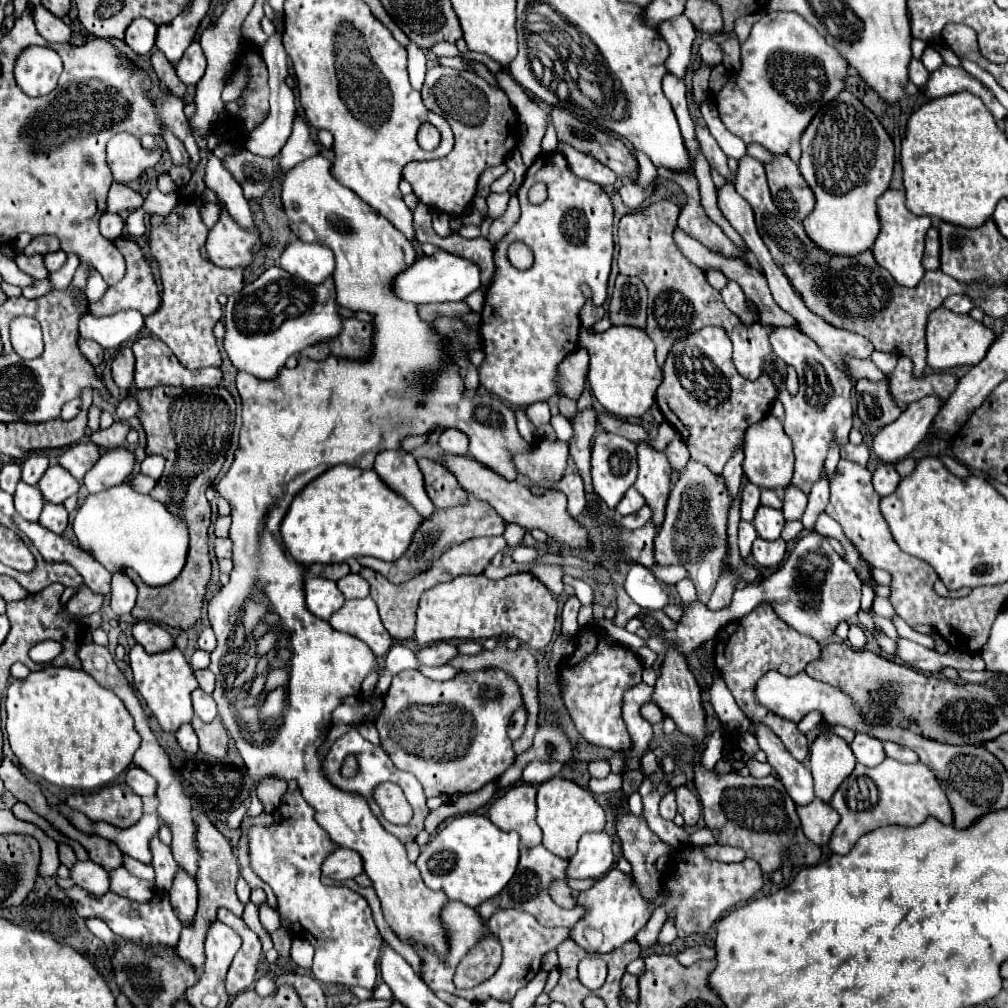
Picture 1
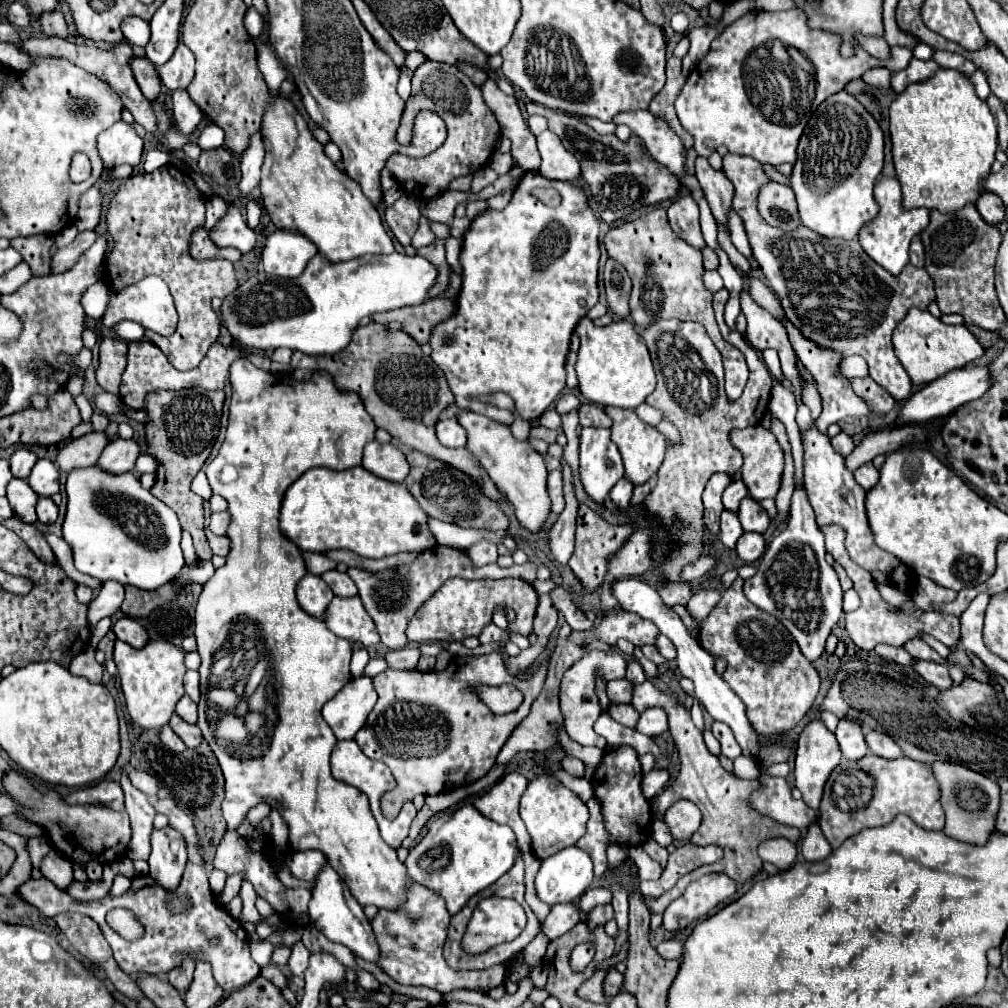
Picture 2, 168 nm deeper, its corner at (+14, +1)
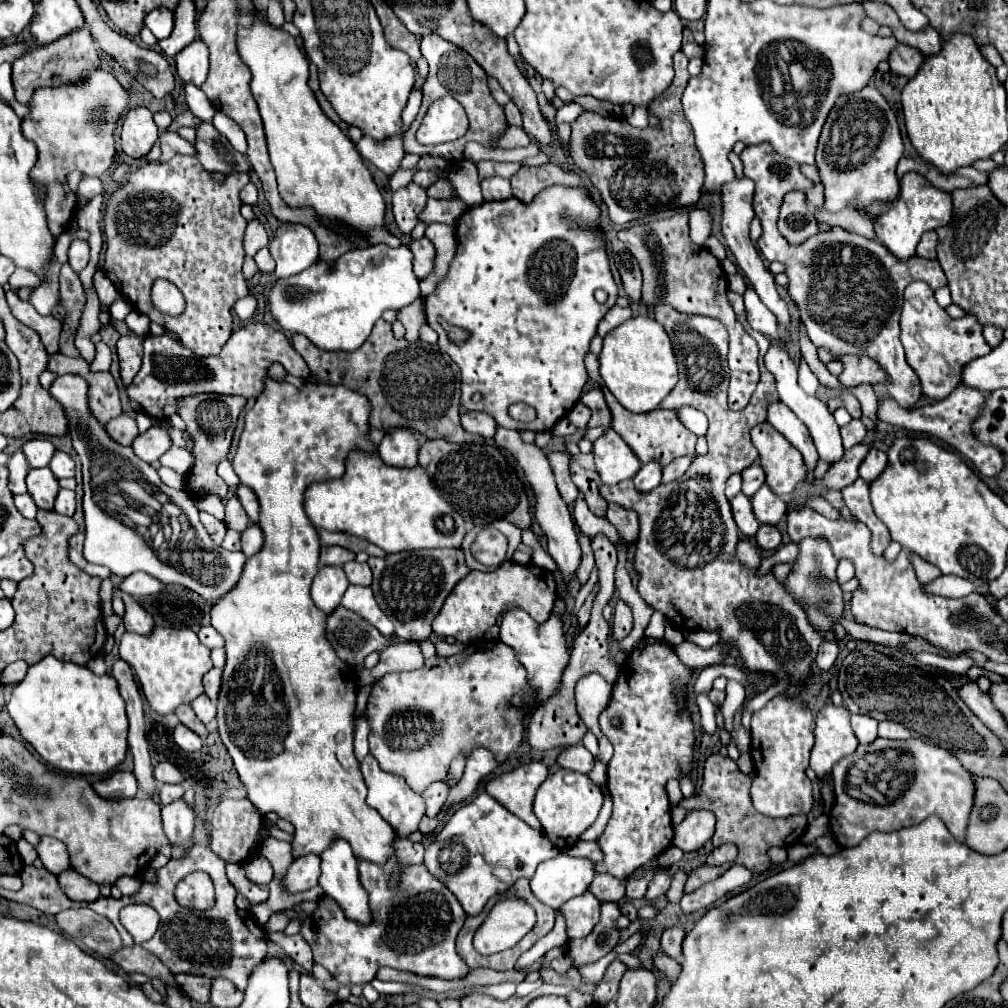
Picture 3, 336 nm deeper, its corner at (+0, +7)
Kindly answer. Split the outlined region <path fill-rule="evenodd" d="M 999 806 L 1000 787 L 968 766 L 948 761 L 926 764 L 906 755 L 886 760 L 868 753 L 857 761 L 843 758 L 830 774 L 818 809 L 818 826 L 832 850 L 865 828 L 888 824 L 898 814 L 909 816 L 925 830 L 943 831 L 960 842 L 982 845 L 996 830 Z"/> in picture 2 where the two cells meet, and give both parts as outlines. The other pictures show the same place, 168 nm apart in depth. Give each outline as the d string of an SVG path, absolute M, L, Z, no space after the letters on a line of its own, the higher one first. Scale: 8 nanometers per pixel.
M873 753L857 761L843 758L827 779L818 810L818 826L832 850L865 828L888 824L898 814L909 816L916 826L925 830L942 831L946 823L939 786L930 765L906 755L896 760L886 760Z
M935 761L929 764L930 770L937 781L940 791L940 804L946 817L944 830L947 837L967 842L982 845L987 842L989 835L995 831L996 815L1000 806L1000 787L991 780L986 778L984 774L978 773L976 770L968 769L958 762Z

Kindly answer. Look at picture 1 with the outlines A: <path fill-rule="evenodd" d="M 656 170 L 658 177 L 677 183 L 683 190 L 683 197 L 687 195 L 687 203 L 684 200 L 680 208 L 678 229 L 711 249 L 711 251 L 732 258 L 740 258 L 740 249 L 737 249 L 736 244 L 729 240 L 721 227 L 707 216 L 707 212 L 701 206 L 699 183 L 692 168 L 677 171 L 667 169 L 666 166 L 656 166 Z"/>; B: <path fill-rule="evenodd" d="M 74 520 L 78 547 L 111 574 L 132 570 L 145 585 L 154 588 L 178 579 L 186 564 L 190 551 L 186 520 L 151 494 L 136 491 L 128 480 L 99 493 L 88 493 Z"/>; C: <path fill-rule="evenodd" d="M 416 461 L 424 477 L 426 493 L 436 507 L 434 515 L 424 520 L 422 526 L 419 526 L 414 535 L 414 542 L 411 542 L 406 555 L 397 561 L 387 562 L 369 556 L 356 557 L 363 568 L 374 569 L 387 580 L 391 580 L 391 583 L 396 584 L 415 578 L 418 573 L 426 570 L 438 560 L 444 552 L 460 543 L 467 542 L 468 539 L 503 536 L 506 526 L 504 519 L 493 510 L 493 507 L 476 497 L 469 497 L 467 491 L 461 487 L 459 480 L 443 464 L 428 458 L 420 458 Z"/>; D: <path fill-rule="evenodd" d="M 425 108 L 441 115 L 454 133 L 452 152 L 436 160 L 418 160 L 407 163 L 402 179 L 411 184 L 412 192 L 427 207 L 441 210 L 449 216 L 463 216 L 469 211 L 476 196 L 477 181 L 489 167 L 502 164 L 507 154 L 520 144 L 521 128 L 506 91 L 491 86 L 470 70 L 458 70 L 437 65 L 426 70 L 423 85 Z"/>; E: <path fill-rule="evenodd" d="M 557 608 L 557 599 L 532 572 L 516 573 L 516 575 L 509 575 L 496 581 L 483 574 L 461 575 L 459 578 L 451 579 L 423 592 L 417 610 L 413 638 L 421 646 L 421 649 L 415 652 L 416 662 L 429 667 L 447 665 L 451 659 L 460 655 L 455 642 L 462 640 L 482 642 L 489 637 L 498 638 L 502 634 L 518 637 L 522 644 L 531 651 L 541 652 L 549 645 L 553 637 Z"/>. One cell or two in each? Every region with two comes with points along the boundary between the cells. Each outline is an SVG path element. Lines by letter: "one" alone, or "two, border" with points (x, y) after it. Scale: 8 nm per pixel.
A: one
B: one
C: two, border (469, 497), (465, 503), (459, 506), (436, 508)
D: one
E: two, border (455, 641), (435, 641), (421, 647)

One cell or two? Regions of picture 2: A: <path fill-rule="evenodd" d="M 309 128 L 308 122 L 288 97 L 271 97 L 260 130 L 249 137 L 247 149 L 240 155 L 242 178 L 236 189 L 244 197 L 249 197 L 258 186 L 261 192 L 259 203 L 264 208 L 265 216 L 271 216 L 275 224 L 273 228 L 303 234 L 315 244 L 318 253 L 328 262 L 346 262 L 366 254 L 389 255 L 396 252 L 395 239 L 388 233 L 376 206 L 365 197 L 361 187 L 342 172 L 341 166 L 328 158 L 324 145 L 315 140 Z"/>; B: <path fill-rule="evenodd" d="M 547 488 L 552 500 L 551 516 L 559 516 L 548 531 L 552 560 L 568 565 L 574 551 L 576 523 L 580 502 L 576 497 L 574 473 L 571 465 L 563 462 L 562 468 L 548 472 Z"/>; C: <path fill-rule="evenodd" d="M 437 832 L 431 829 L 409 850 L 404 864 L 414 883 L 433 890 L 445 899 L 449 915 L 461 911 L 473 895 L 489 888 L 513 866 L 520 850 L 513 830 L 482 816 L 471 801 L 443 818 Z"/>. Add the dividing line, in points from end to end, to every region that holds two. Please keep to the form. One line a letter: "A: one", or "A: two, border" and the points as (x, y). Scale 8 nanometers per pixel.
A: two, border (260, 130), (264, 144), (264, 157), (260, 167), (261, 174), (258, 185)
B: two, border (561, 469), (562, 493), (565, 504), (559, 515)
C: one

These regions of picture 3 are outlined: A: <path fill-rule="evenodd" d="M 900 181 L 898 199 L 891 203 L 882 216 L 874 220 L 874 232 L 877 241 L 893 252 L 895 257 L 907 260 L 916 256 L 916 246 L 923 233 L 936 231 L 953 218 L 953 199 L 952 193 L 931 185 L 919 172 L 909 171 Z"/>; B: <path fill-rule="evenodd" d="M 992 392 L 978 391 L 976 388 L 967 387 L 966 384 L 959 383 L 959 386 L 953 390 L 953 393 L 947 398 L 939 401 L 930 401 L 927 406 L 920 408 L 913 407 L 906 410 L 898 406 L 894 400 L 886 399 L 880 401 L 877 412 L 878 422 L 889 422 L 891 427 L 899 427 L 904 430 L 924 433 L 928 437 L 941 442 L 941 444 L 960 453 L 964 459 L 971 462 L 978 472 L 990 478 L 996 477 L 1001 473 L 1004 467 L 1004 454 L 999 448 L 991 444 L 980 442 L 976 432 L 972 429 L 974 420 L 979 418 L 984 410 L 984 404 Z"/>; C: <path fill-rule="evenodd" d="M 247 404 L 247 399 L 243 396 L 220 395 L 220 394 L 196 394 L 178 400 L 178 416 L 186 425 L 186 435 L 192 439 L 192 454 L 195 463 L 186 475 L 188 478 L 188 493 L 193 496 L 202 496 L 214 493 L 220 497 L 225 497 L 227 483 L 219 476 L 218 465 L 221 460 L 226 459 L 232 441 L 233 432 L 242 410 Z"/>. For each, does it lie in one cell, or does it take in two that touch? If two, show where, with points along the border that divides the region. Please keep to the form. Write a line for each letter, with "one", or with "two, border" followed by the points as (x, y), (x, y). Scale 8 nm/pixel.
A: one
B: one
C: one

